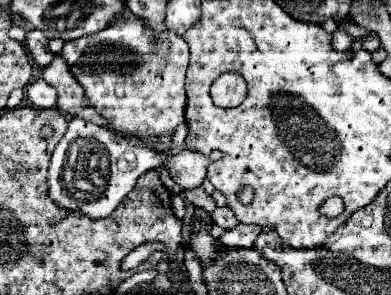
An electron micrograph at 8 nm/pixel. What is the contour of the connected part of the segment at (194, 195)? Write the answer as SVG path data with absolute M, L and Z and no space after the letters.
M202 187L185 190L184 193L187 200L193 202L197 208L203 208L203 210L207 210L207 212L213 212L213 210L217 208L215 202L213 202L213 198L211 198Z

